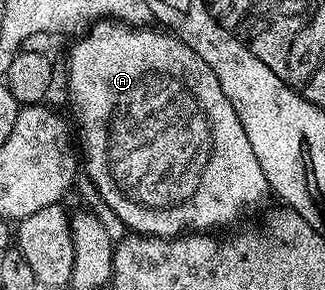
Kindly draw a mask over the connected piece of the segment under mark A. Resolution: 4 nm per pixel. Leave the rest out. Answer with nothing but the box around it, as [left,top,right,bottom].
[65,19,269,239]

